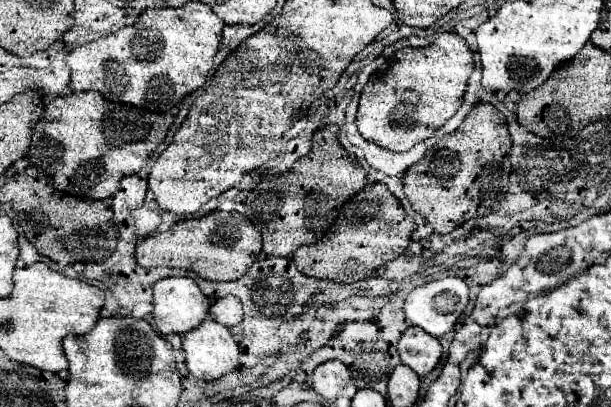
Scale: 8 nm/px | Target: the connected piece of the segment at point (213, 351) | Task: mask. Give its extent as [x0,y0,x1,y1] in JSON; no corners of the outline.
[182,319,238,381]

